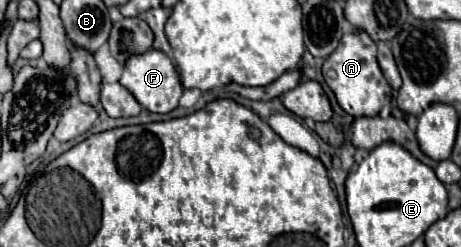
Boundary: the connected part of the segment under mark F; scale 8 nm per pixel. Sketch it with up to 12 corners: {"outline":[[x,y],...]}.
{"outline":[[158,49],[132,55],[120,83],[152,113],[170,113],[184,91]]}

